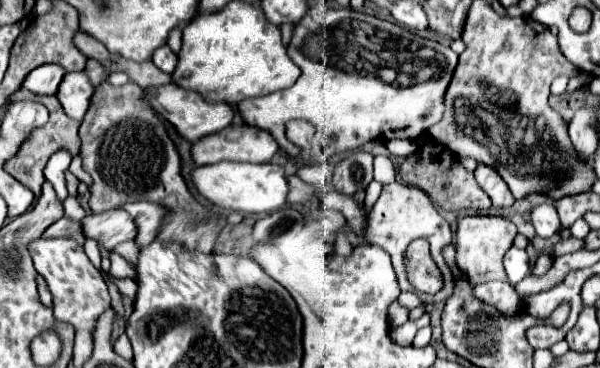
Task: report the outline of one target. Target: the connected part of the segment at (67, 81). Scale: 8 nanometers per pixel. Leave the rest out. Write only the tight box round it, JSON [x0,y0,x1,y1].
[56,71,92,121]

